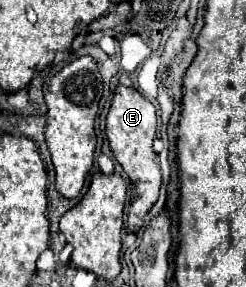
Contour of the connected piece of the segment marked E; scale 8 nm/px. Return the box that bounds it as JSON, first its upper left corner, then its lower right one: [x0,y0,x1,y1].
[106,85,162,233]

